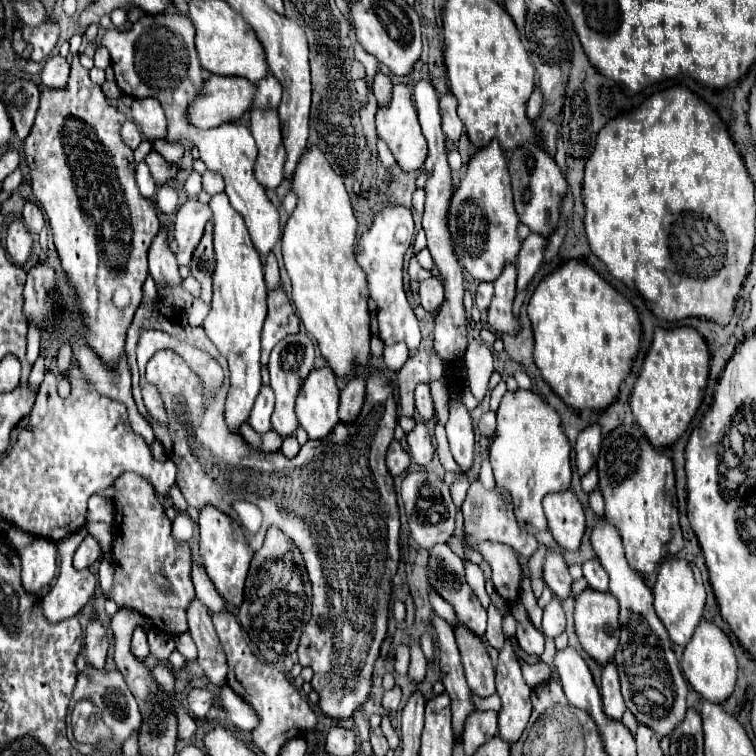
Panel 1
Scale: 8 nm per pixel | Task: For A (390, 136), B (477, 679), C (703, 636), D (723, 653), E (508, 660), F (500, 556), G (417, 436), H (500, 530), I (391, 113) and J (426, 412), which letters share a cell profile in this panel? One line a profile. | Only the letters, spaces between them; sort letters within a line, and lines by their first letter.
A I
B
C D
E
F
G
H
J

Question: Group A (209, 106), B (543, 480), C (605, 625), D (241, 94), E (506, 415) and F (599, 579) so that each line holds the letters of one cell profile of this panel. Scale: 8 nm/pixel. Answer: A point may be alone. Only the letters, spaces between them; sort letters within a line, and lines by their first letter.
A D
B E
C
F

